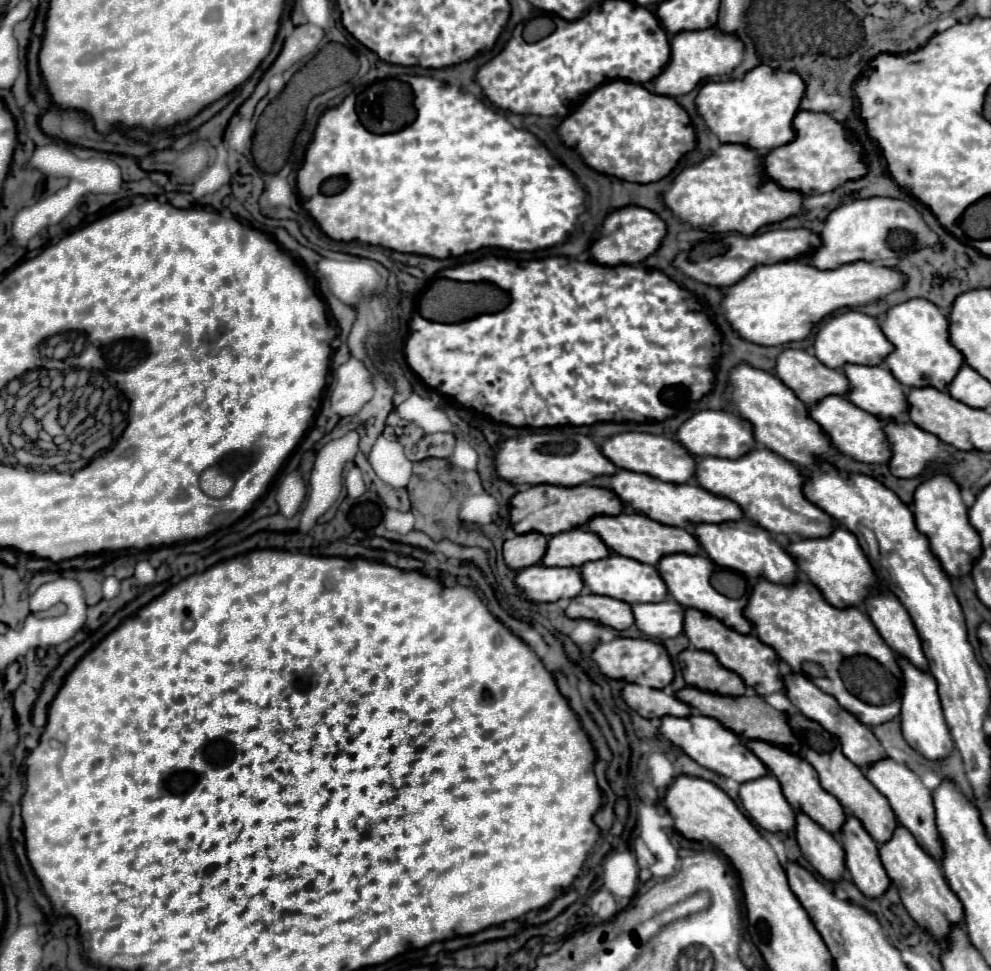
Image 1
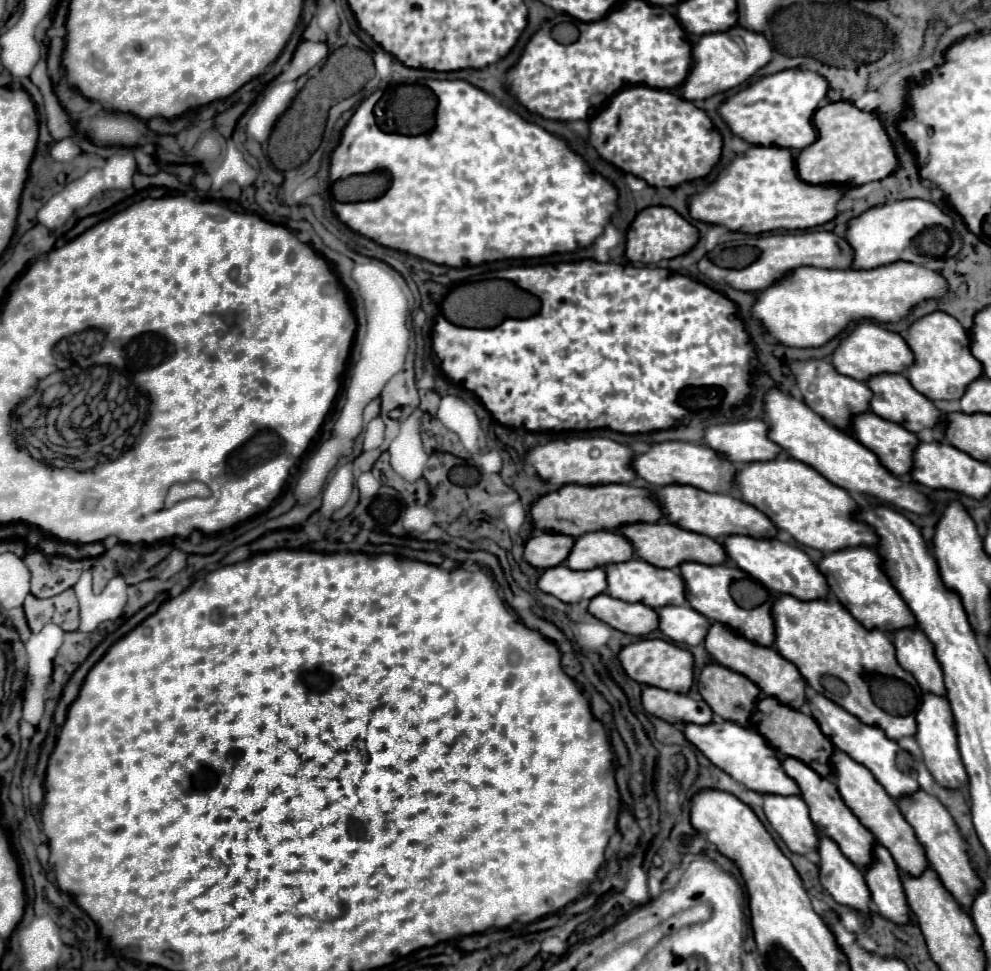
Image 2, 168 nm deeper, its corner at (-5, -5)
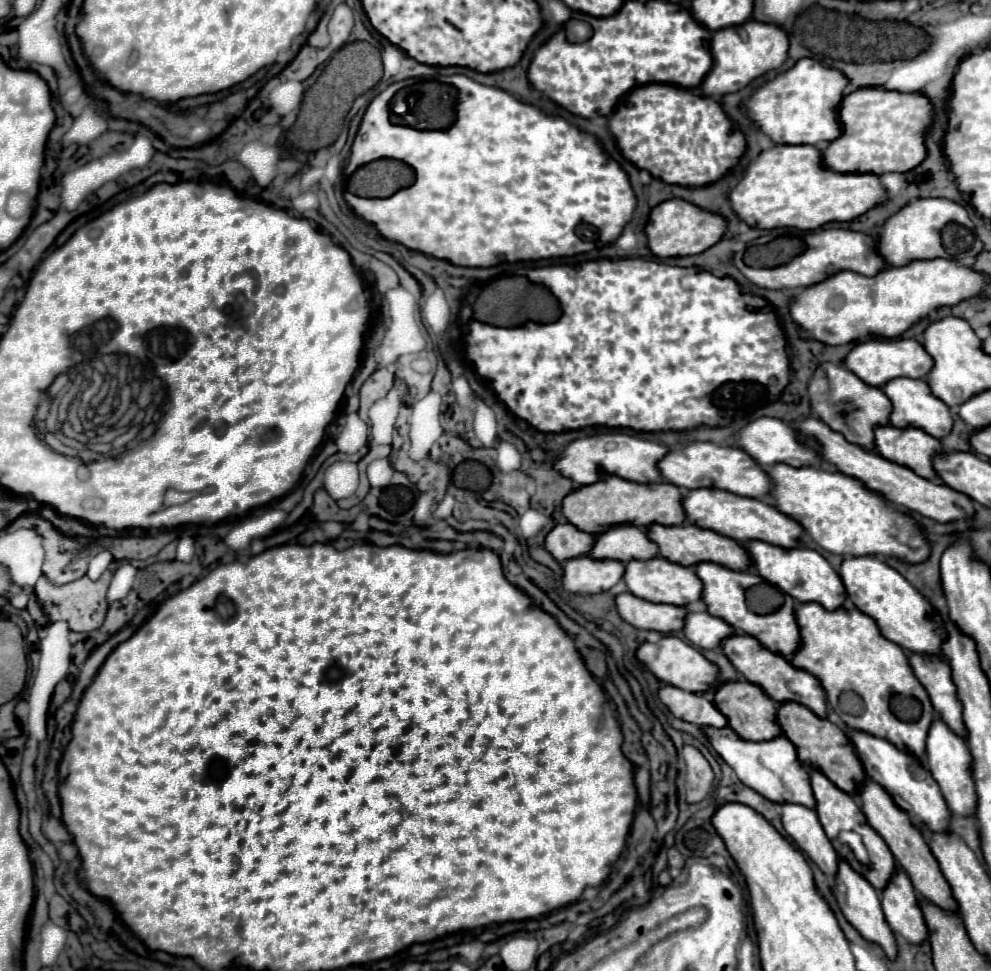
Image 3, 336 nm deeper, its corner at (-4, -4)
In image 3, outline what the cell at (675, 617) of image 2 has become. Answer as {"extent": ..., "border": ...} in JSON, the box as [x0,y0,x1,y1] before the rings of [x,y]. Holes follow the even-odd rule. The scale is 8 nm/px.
{"extent":[684,613,736,651],"border":[[[690,613],[686,617],[684,633],[690,639],[690,643],[698,649],[720,651],[722,641],[726,637],[736,635],[736,629],[710,613]]]}

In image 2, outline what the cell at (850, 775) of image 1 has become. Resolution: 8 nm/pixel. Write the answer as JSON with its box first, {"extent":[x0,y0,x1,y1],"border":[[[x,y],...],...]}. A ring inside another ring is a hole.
{"extent":[833,752,927,876],"border":[[[841,752],[833,758],[833,774],[835,774],[833,782],[835,782],[843,802],[847,804],[847,808],[861,820],[861,824],[869,832],[873,832],[875,840],[891,852],[891,856],[897,862],[897,866],[901,868],[901,872],[911,874],[911,876],[919,876],[927,868],[927,858],[925,858],[921,844],[915,838],[913,828],[899,812],[897,802],[883,790],[883,786],[879,786],[879,782],[875,782],[873,774],[863,764],[855,762],[845,752]]]}

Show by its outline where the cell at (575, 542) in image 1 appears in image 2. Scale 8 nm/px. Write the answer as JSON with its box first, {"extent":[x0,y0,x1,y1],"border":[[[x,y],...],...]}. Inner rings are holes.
{"extent":[563,532,633,570],"border":[[[589,532],[575,538],[575,544],[563,562],[571,570],[605,568],[615,562],[627,562],[633,558],[633,548],[619,532]]]}

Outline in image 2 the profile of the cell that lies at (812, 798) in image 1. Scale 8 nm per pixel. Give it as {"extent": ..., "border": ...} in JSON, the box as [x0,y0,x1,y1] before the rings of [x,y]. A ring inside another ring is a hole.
{"extent":[781,758,875,866],"border":[[[783,758],[781,760],[781,766],[785,770],[787,776],[791,776],[797,786],[799,786],[799,792],[801,792],[801,798],[805,800],[805,804],[809,806],[809,816],[815,824],[815,828],[829,836],[831,840],[835,840],[841,848],[841,852],[855,864],[861,864],[861,866],[867,866],[871,862],[871,846],[875,844],[875,838],[873,834],[855,818],[855,814],[851,814],[851,810],[847,810],[847,806],[843,804],[843,800],[839,798],[839,792],[835,790],[835,784],[829,780],[829,778],[823,778],[819,776],[815,770],[811,770],[807,764],[799,762],[797,758]]]}

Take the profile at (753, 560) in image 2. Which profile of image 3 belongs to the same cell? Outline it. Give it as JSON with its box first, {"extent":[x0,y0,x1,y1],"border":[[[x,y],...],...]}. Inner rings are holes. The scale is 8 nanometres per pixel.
{"extent":[746,541,846,609],"border":[[[750,541],[746,545],[754,559],[756,571],[770,581],[772,585],[780,587],[784,593],[794,597],[800,603],[818,603],[824,609],[840,609],[846,603],[846,589],[840,575],[830,567],[830,563],[812,549],[784,549],[764,541]]]}

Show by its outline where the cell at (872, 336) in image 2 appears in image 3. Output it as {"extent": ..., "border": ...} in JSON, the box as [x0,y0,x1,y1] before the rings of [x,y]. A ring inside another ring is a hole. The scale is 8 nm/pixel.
{"extent":[844,339,934,387],"border":[[[870,339],[858,343],[846,357],[844,365],[856,373],[866,385],[884,387],[888,381],[896,377],[910,377],[910,379],[924,379],[930,369],[934,367],[934,359],[922,349],[922,343],[916,339]]]}

